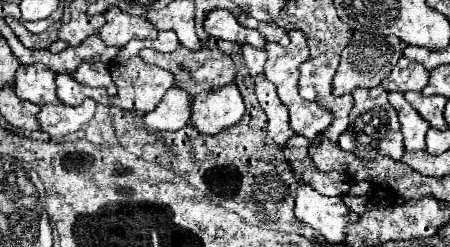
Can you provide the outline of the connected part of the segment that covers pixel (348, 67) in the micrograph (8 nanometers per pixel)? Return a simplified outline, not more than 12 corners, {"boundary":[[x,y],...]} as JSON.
{"boundary":[[353,32],[333,94],[375,88],[401,58],[401,40]]}

